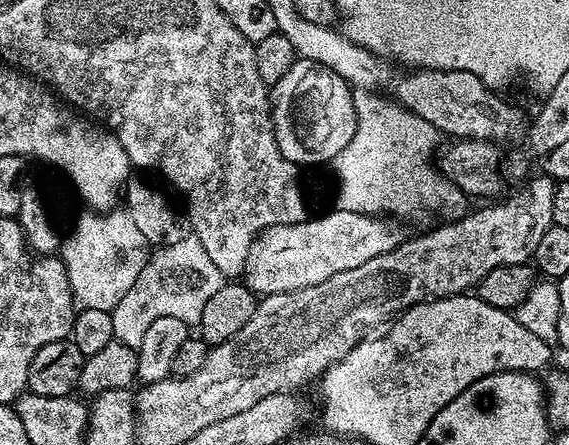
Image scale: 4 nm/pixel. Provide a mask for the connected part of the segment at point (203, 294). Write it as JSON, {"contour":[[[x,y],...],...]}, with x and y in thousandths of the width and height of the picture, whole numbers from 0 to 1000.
{"contour":[[[337,528],[315,537],[315,546],[281,553],[264,575],[251,600],[244,627],[209,672],[209,681],[195,697],[199,706],[199,753],[223,780],[246,787],[248,764],[257,744],[272,726],[272,717],[286,717],[286,708],[301,708],[301,717],[322,717],[343,726],[357,708],[357,690],[364,672],[385,654],[392,625],[385,600],[371,591],[364,564],[357,564],[357,546]]]}

